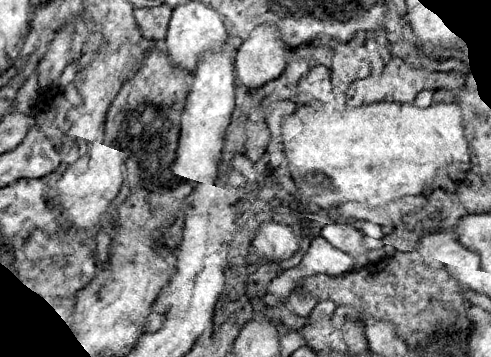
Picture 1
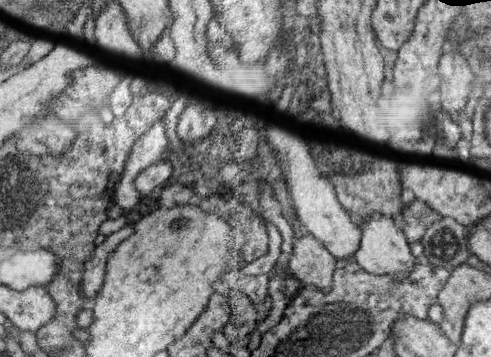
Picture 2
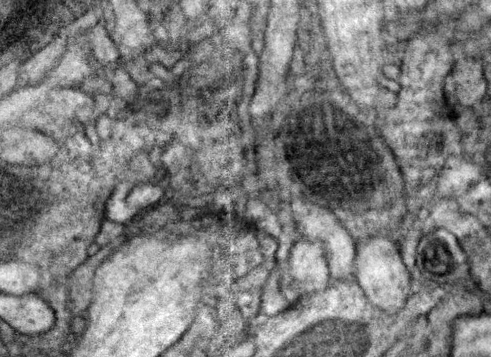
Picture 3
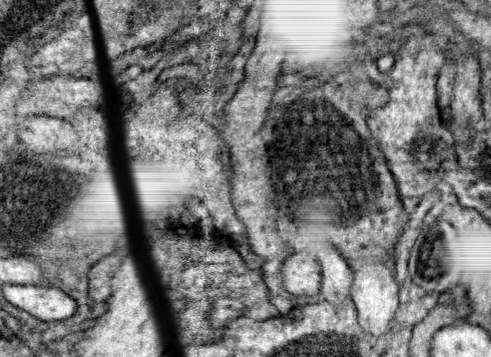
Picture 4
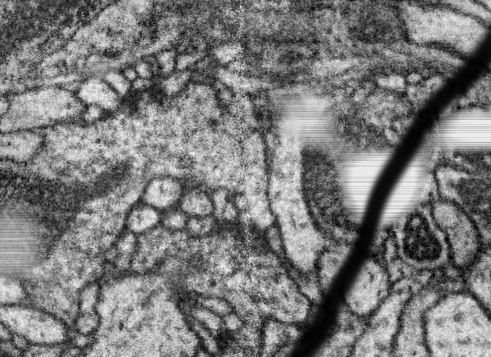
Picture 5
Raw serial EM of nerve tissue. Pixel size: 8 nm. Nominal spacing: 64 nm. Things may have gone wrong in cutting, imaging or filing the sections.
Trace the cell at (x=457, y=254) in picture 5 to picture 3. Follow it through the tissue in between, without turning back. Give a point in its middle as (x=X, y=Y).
(x=446, y=214)

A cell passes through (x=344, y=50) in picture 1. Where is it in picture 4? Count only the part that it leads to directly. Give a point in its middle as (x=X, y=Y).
(x=195, y=331)

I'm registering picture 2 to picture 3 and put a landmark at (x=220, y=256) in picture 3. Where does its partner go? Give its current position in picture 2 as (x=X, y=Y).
(x=226, y=243)

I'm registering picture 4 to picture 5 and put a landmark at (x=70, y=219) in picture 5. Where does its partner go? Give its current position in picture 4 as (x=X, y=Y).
(x=76, y=207)

